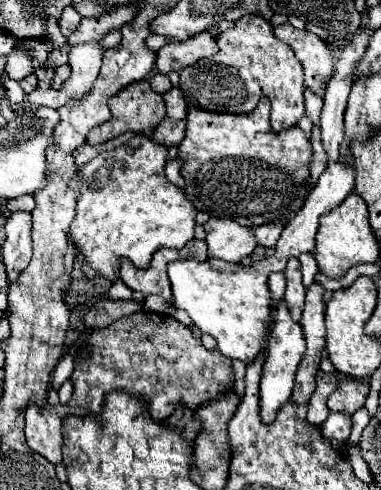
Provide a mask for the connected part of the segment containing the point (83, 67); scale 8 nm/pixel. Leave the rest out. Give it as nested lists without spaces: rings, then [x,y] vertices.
[[[89,41],[85,45],[73,47],[69,53],[71,77],[67,81],[63,81],[63,87],[57,91],[35,89],[33,93],[25,95],[25,99],[29,103],[47,105],[51,109],[63,107],[65,103],[69,103],[69,99],[83,99],[91,91],[93,81],[97,79],[97,71],[101,67],[101,57],[103,57],[103,51],[97,41]]]

